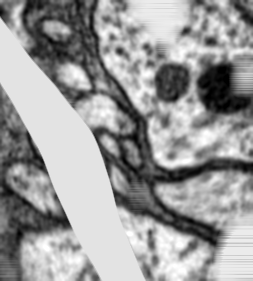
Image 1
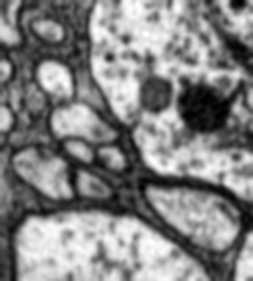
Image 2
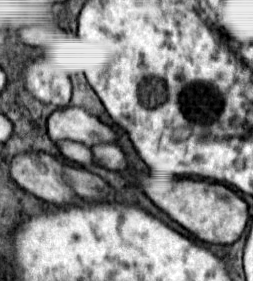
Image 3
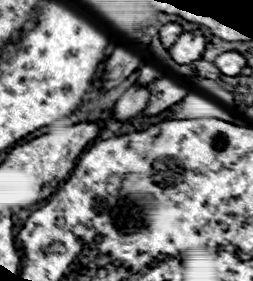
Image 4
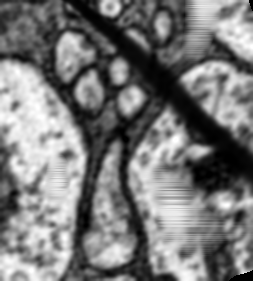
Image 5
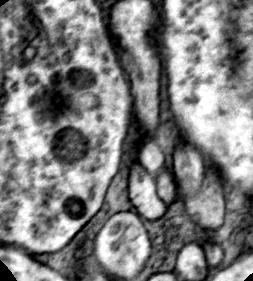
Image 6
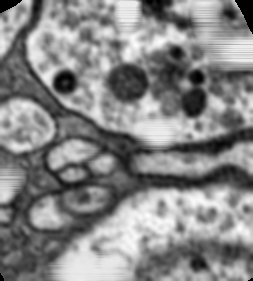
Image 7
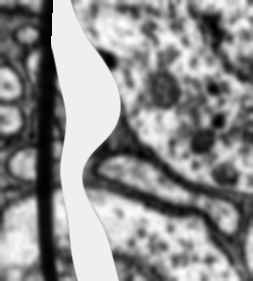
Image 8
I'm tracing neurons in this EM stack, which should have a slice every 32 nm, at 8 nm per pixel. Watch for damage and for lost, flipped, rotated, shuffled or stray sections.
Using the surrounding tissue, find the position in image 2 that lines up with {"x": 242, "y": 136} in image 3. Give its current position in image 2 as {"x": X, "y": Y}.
{"x": 242, "y": 145}

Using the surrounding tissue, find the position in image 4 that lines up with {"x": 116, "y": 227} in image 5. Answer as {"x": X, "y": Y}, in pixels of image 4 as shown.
{"x": 43, "y": 170}

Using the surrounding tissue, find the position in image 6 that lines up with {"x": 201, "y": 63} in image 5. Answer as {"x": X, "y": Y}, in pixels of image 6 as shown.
{"x": 56, "y": 249}

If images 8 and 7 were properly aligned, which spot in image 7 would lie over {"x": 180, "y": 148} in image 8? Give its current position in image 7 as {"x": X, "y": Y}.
{"x": 177, "y": 121}

